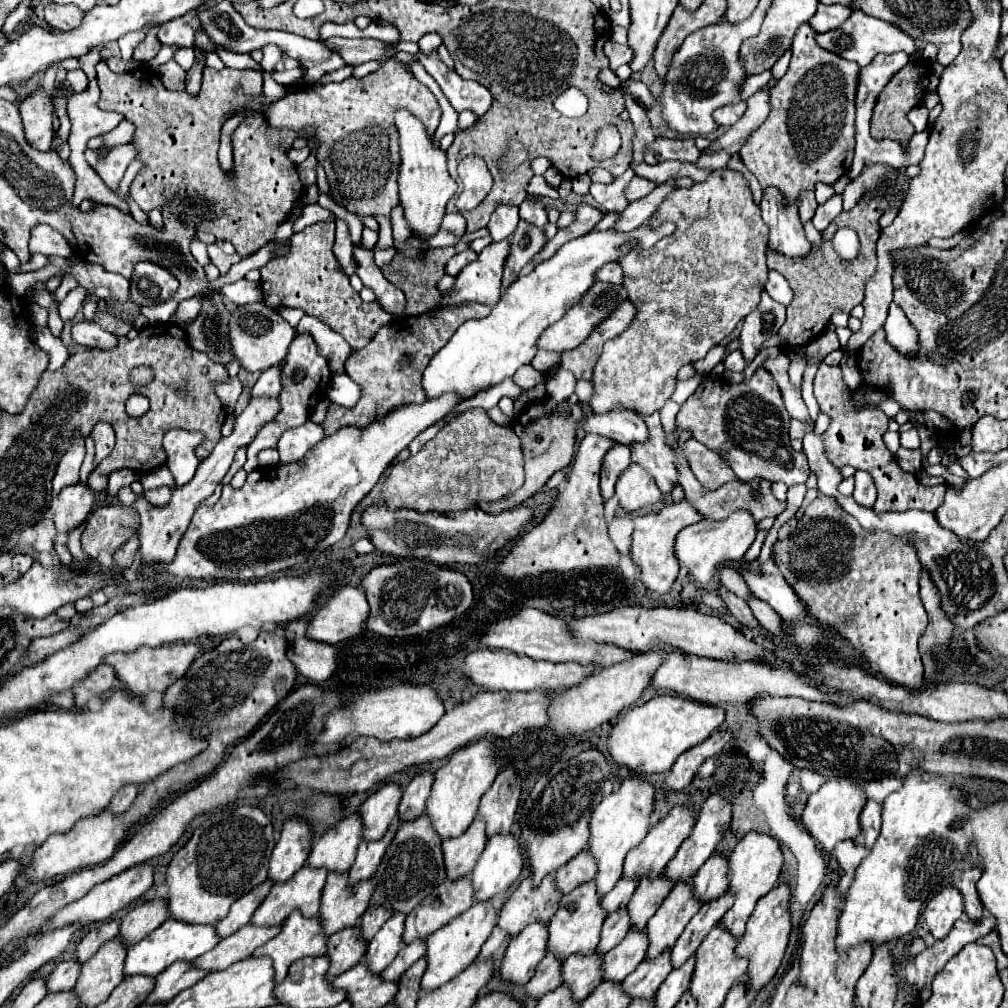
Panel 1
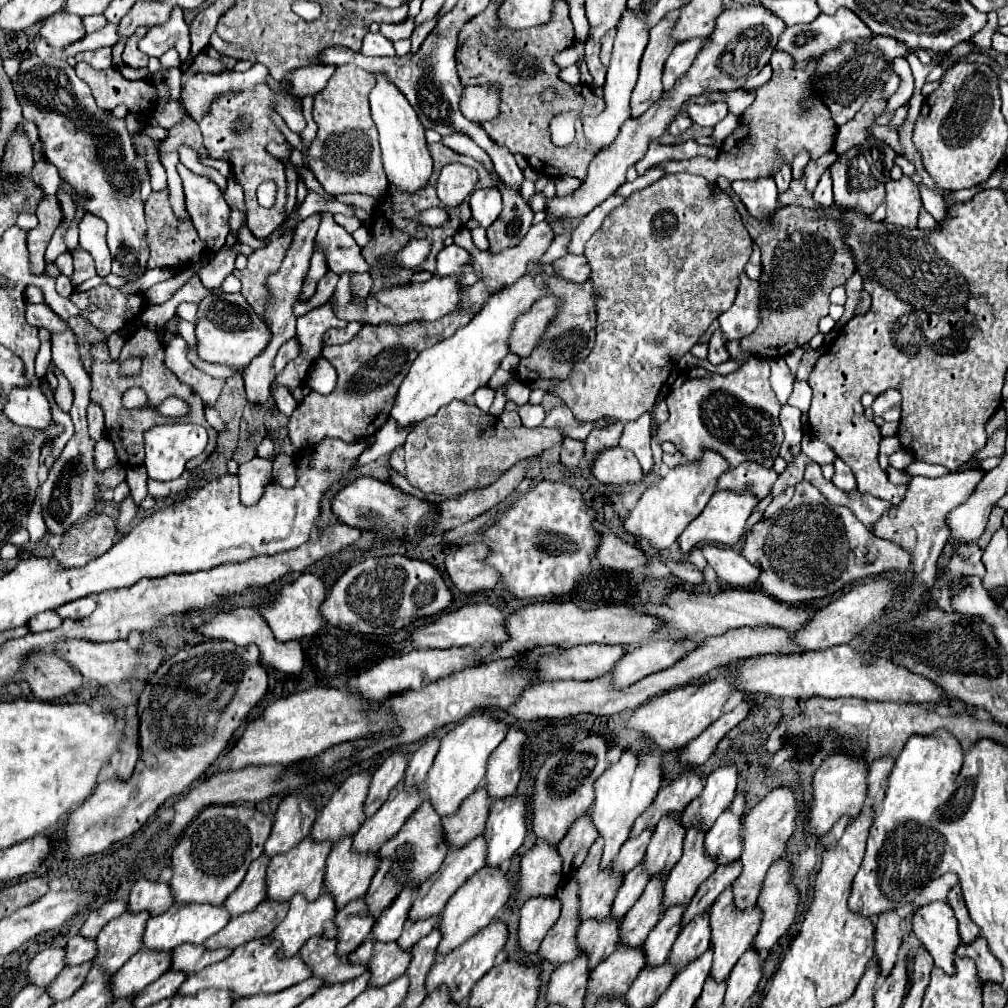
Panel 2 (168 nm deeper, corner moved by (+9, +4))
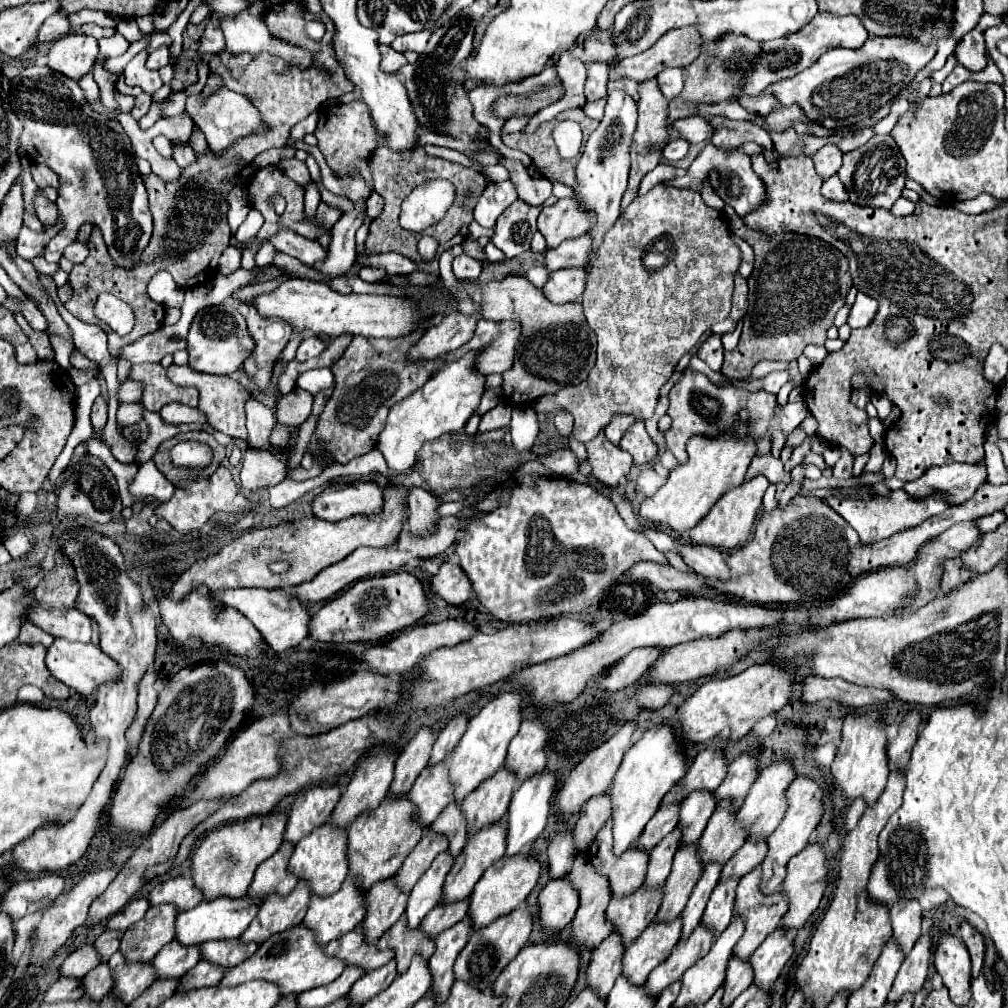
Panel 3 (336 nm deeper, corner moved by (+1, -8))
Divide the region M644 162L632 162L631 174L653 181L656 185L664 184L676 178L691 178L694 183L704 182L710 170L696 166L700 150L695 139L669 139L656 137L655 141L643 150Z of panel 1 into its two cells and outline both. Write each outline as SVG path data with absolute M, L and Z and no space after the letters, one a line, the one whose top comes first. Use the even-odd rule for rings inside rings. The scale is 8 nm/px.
M656 137L655 141L643 150L644 162L656 165L668 160L696 163L700 150L697 149L695 139L669 139Z
M668 160L656 165L646 162L632 162L630 165L631 174L637 174L641 178L653 181L656 185L664 184L668 180L676 178L691 178L694 183L704 182L710 170L696 166L696 163L686 163L677 160Z

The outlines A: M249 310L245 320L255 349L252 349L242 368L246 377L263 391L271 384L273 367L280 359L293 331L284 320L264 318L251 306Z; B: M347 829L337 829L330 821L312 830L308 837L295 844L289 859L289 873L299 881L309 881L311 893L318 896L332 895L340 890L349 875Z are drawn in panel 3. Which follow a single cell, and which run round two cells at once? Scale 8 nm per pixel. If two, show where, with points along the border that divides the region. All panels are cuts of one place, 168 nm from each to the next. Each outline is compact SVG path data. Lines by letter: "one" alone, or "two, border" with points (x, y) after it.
A: one
B: one

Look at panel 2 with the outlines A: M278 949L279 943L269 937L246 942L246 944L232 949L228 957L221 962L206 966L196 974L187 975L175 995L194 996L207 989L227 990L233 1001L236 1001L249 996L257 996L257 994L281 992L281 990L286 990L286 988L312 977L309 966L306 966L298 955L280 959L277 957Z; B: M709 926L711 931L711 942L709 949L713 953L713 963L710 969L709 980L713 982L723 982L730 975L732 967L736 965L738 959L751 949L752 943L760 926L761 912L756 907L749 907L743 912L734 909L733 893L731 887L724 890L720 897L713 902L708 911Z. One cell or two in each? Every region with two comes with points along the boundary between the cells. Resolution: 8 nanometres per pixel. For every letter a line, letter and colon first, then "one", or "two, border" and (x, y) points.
A: one
B: one

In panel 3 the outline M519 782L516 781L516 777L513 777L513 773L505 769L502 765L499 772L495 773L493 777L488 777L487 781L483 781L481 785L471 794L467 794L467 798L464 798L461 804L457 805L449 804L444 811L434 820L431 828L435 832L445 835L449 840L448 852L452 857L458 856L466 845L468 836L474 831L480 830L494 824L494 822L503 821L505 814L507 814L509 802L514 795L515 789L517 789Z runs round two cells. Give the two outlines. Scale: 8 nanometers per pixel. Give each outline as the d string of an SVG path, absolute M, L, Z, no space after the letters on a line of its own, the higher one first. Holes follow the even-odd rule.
M502 765L493 777L488 777L471 794L467 794L459 805L465 814L469 834L503 821L518 785L513 773Z
M454 802L449 804L440 816L434 820L431 828L448 838L449 847L447 849L452 857L460 854L470 835L465 814L460 805Z

